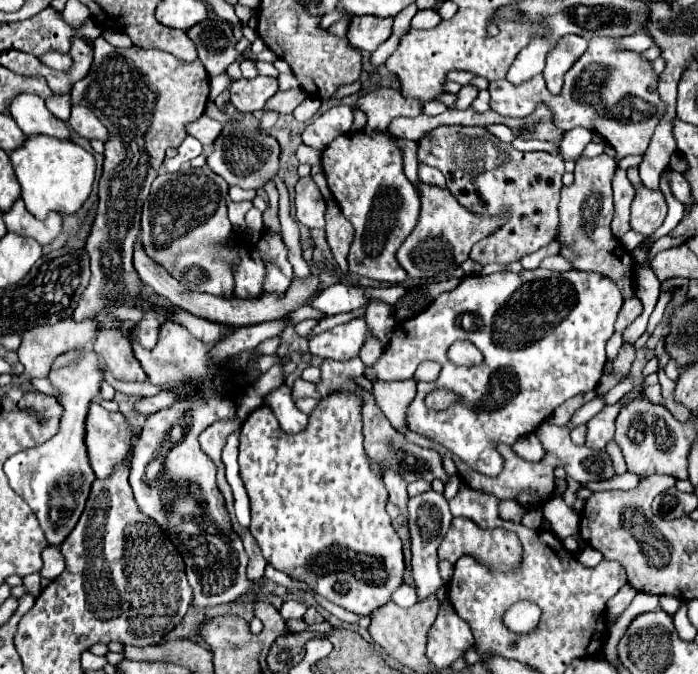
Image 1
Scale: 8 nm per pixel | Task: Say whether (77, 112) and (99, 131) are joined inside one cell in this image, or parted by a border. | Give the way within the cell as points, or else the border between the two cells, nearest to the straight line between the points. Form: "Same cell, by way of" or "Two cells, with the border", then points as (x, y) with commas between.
Same cell, by way of (90, 122)

